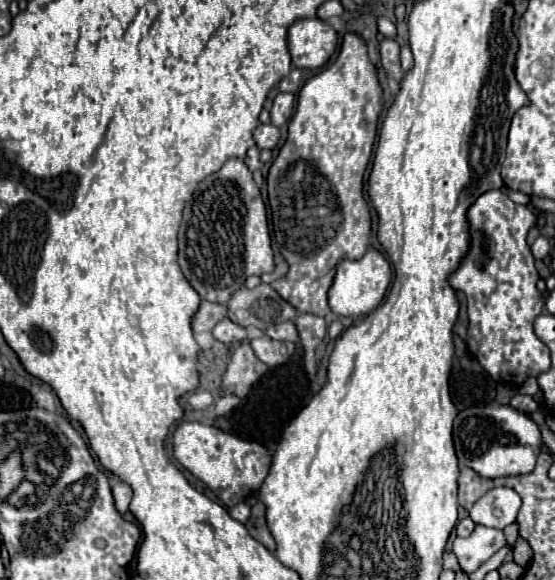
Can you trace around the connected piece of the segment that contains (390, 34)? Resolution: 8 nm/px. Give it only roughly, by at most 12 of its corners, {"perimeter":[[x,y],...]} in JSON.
{"perimeter":[[387,18],[377,20],[378,32],[385,38],[394,38],[396,26]]}

